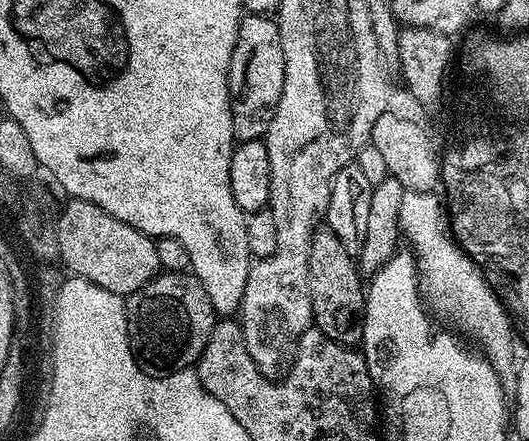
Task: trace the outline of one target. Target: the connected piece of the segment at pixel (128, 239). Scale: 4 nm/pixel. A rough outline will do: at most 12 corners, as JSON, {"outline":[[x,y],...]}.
{"outline":[[73,198],[56,218],[68,272],[121,296],[156,277],[149,235]]}

